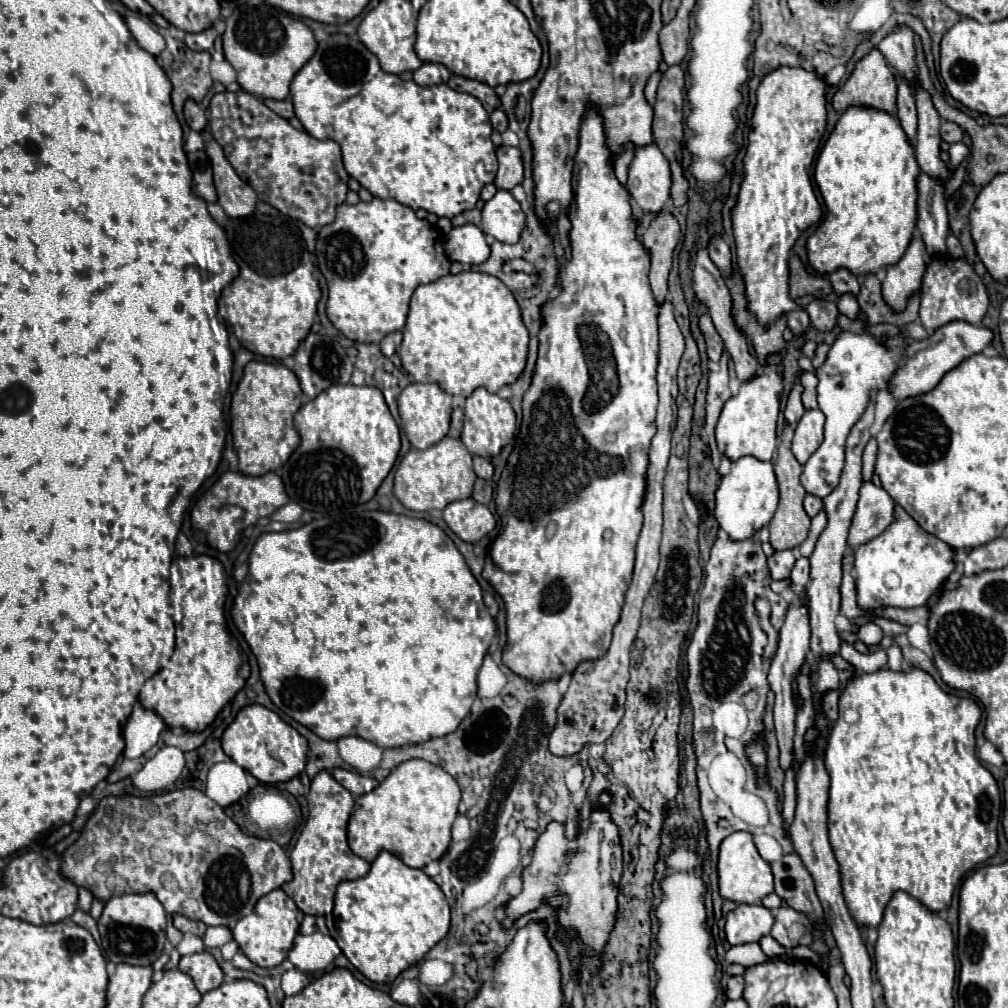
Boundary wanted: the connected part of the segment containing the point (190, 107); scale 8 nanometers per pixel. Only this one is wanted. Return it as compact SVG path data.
M187 101L187 105L185 105L185 121L197 133L201 133L207 127L207 117L205 117L203 109L195 101Z

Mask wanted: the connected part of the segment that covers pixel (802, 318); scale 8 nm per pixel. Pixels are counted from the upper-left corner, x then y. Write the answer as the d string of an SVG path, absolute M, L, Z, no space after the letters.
M803 309L787 313L787 327L793 331L793 335L801 335L809 327L809 315Z

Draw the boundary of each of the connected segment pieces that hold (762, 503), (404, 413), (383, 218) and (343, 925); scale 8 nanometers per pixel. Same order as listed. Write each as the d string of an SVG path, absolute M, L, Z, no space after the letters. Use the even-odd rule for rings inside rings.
M741 457L731 463L731 471L721 477L715 493L715 519L731 539L741 541L751 537L757 529L765 527L779 503L777 481L773 473L773 461L759 461L757 457Z
M411 383L399 395L401 425L415 449L429 449L431 445L439 443L447 435L451 411L453 411L453 397L443 393L433 383Z
M373 199L369 203L339 205L333 223L325 225L317 235L319 269L329 285L327 317L329 321L355 343L379 343L385 335L401 331L409 313L409 299L419 285L433 283L449 273L451 261L443 251L441 233L427 221L417 219L415 211L393 199Z
M389 851L379 853L365 877L339 883L333 917L343 955L373 983L393 983L399 973L417 965L427 955L427 951L449 931L449 903L439 885L421 869L407 867L397 855Z

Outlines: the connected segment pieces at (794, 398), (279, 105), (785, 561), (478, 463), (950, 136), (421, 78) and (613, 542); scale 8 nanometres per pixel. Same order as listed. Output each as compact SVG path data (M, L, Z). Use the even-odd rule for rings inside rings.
M795 381L795 387L793 387L793 391L791 391L791 395L789 395L789 401L787 401L787 407L785 407L785 421L791 425L791 427L795 427L797 425L797 421L801 419L801 415L805 413L805 409L803 409L803 403L801 403L801 391L803 391L803 387L799 385L799 381Z
M267 99L265 101L265 105L269 107L269 109L273 109L279 117L283 117L283 119L291 119L295 113L293 113L293 103L289 101L289 99L285 99L285 101L271 101L271 99Z
M775 551L773 557L769 557L769 571L771 581L783 581L789 579L791 569L795 565L795 553L793 551Z
M473 457L473 467L475 467L477 477L481 477L481 479L489 481L493 477L493 465L491 465L489 459L485 459L485 457Z
M943 121L941 123L941 139L947 143L957 143L963 139L963 131L959 125L955 125L951 121Z
M423 63L415 73L413 81L421 87L431 87L439 83L447 83L451 79L451 71L439 63Z
M591 109L579 133L579 149L575 155L575 167L579 167L575 187L573 187L573 203L569 209L571 219L571 261L561 263L563 281L561 293L555 301L543 307L543 325L539 331L539 359L533 375L533 383L523 395L523 423L515 439L515 447L509 455L507 467L497 485L497 515L501 519L503 531L493 541L489 559L495 569L483 569L483 579L493 585L493 589L501 595L507 611L507 645L503 649L503 663L519 677L527 679L533 685L543 685L551 679L561 679L565 673L573 673L579 663L595 661L607 653L611 645L611 631L621 617L621 609L625 603L625 591L629 589L633 565L635 565L635 545L643 527L643 493L645 493L645 471L647 471L647 453L651 439L655 435L655 411L657 411L657 353L659 353L659 307L649 289L649 257L643 245L635 235L635 223L631 221L631 197L621 187L613 173L613 165L609 163L609 153L605 147L603 121L595 109Z

